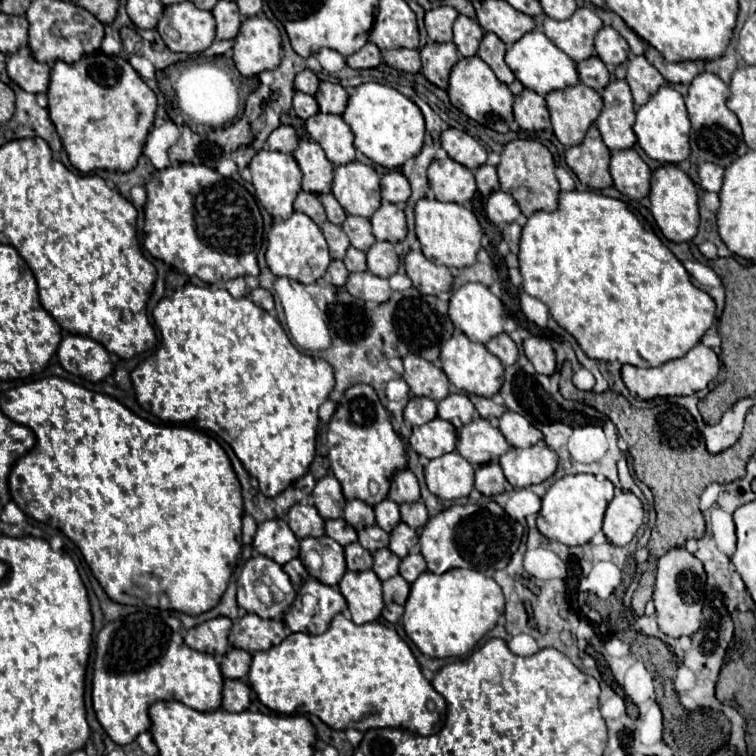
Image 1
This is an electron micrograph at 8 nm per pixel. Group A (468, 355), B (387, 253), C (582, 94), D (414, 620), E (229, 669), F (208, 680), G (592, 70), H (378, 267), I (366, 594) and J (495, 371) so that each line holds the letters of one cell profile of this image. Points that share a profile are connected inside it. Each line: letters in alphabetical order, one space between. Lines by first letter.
A J
B H
C
D
E
F
G
I

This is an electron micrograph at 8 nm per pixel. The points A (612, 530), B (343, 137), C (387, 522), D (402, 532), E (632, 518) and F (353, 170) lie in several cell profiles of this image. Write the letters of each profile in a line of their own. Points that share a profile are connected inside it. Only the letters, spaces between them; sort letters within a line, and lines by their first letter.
A E
B
C
D
F

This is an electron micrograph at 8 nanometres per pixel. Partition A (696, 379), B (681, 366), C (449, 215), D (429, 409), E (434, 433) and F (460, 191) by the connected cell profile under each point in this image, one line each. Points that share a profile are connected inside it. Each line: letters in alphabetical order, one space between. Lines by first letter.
A B
C
D
E
F

